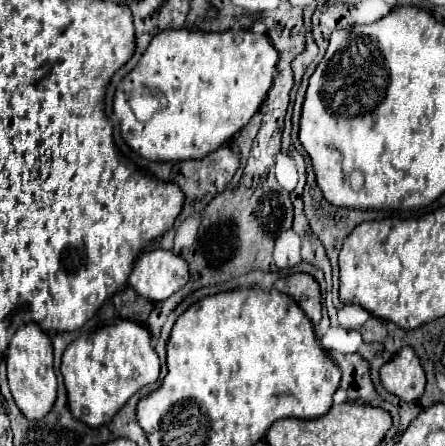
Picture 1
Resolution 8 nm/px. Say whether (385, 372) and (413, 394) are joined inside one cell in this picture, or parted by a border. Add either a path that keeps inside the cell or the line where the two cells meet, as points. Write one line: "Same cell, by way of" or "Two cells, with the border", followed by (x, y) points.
Same cell, by way of (397, 384)

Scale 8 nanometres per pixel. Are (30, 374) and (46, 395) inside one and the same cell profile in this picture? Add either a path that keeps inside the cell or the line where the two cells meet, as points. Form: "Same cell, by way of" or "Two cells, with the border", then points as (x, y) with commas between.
Same cell, by way of (39, 384)

